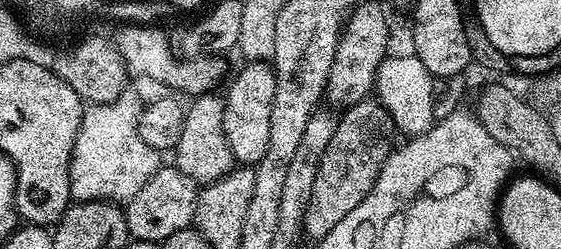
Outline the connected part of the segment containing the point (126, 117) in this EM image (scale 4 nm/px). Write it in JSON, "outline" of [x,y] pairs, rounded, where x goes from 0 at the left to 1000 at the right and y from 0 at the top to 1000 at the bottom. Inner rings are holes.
{"outline":[[[223,361],[201,410],[166,418],[150,446],[123,667],[128,807],[225,811],[273,715],[287,667],[287,614],[273,602],[273,586],[258,586],[251,538],[244,538],[250,430],[251,402],[234,361]]]}

